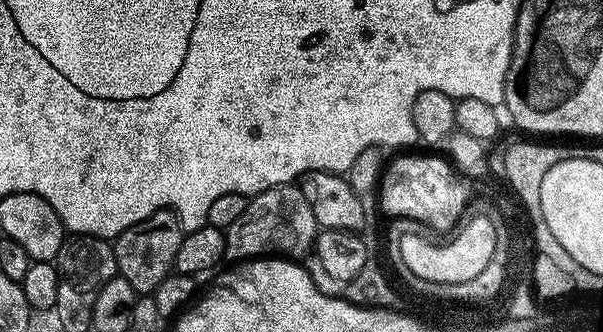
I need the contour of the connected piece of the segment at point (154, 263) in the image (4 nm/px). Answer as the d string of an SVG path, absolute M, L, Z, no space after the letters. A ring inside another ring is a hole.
M160 209L142 219L142 223L134 223L134 227L122 231L114 241L119 276L124 277L130 287L134 287L137 295L155 294L156 288L173 272L178 247L182 247L185 232L179 217L171 209Z

